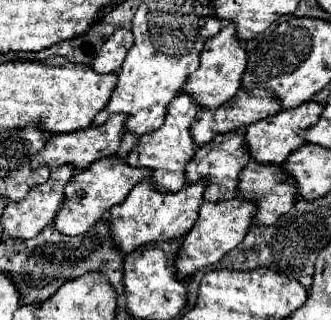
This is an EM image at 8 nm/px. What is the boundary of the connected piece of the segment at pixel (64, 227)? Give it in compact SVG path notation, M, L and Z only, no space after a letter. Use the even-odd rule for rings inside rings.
M112 155L100 161L94 161L88 169L82 169L80 173L76 173L66 189L64 189L64 205L58 211L54 225L60 233L64 235L82 235L86 233L110 207L120 205L128 193L132 191L132 187L144 179L148 179L152 175L152 169L144 169L144 167L132 167L126 163L124 157Z

